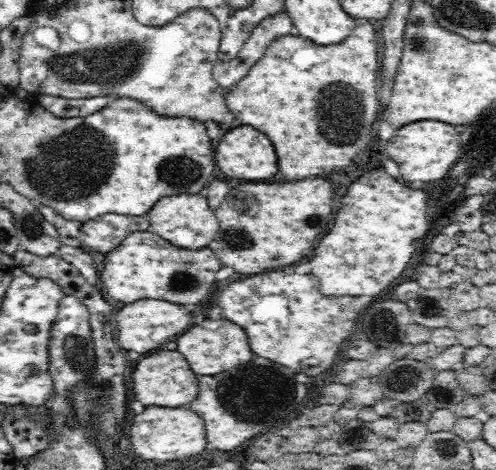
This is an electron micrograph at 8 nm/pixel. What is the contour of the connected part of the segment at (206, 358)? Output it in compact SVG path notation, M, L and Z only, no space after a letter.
M226 318L220 320L204 320L200 326L190 328L186 334L178 338L178 352L186 356L190 368L196 374L218 374L224 370L230 370L238 364L244 364L252 358L252 350L248 348L246 334L240 326L234 322L228 322Z

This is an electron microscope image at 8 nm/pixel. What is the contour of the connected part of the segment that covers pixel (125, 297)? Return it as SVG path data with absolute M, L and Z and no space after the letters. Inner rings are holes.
M132 232L128 234L128 238L124 238L122 244L112 250L110 254L105 254L104 269L99 272L103 285L101 289L104 294L122 300L126 304L136 302L140 298L160 298L160 300L168 300L168 302L176 302L176 304L198 304L200 300L204 300L210 294L210 288L214 284L214 274L220 270L220 260L216 258L216 254L209 247L203 249L186 249L178 248L170 241L160 238L158 234L152 232Z

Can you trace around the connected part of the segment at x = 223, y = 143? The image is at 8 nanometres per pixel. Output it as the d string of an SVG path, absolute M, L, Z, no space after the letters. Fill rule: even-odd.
M238 126L238 128L228 130L224 134L224 138L220 140L218 148L216 148L216 164L230 178L266 180L266 178L270 178L270 176L274 176L278 172L276 162L278 162L278 158L276 158L272 142L252 126Z

